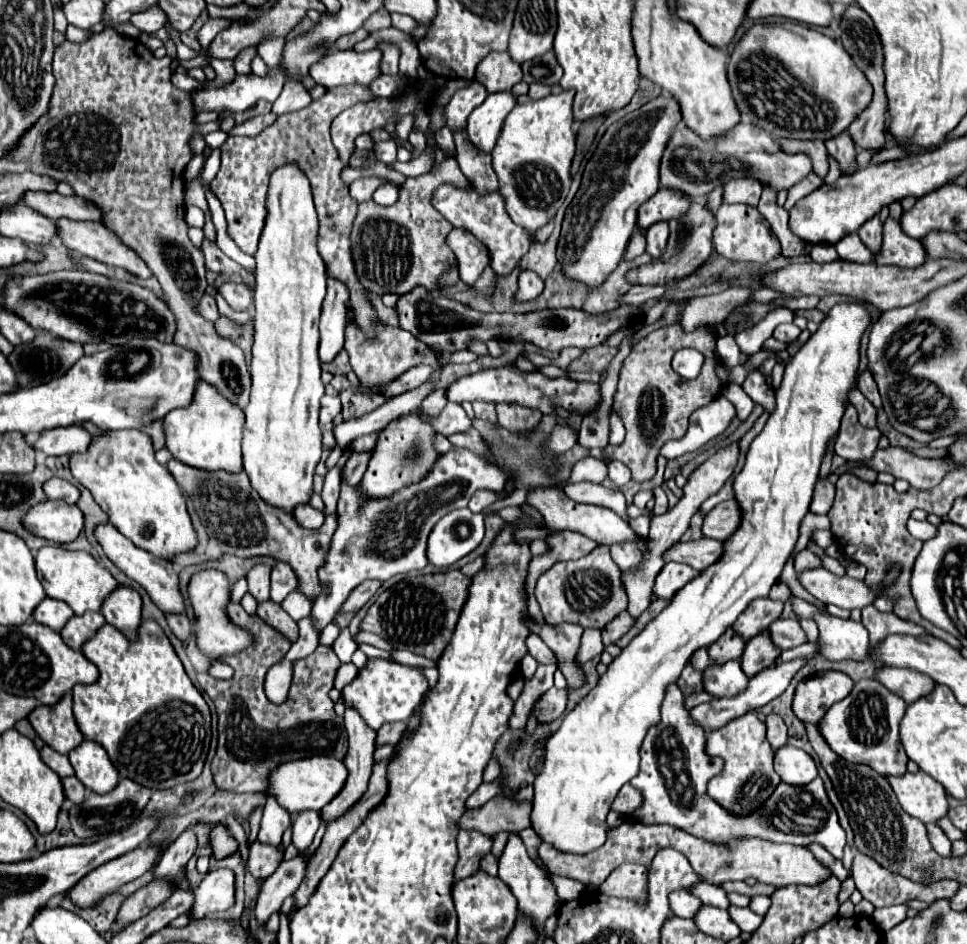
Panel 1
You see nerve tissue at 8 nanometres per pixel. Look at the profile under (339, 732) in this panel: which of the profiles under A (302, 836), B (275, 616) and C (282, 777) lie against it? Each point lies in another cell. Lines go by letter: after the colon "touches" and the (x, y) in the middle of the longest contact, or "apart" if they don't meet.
A: apart
B: touches (273, 629)
C: touches (299, 759)

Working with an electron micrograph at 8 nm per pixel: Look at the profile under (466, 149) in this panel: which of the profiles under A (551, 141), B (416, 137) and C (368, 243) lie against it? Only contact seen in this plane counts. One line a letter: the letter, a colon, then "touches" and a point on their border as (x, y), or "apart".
A: touches (494, 172)
B: apart
C: touches (461, 171)

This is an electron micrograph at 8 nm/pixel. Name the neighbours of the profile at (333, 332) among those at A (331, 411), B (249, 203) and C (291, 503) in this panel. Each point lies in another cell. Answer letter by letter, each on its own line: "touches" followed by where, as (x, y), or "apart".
A: apart
B: touches (347, 293)
C: touches (318, 322)

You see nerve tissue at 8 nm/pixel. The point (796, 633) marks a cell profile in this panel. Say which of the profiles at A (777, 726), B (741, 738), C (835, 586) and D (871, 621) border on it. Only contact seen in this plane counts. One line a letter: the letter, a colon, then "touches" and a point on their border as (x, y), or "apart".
A: apart
B: apart
C: apart
D: apart

